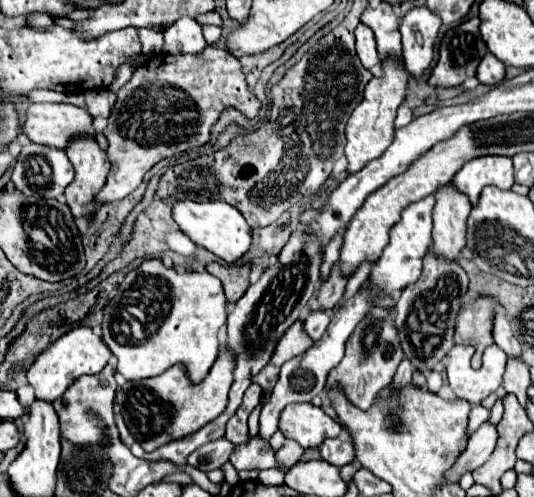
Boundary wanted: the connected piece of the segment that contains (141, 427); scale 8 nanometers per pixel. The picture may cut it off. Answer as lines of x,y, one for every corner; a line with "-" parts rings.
221,349
209,375
199,385
193,385
189,381
181,365
175,365
153,379
127,381
119,389
115,403
121,407
123,421
133,439
145,451
153,451
161,445
167,445
173,439
181,439
187,437
189,433
195,433
197,429
201,429
203,425
207,425
225,411
227,393
233,381
233,367
235,361
231,353
227,349

